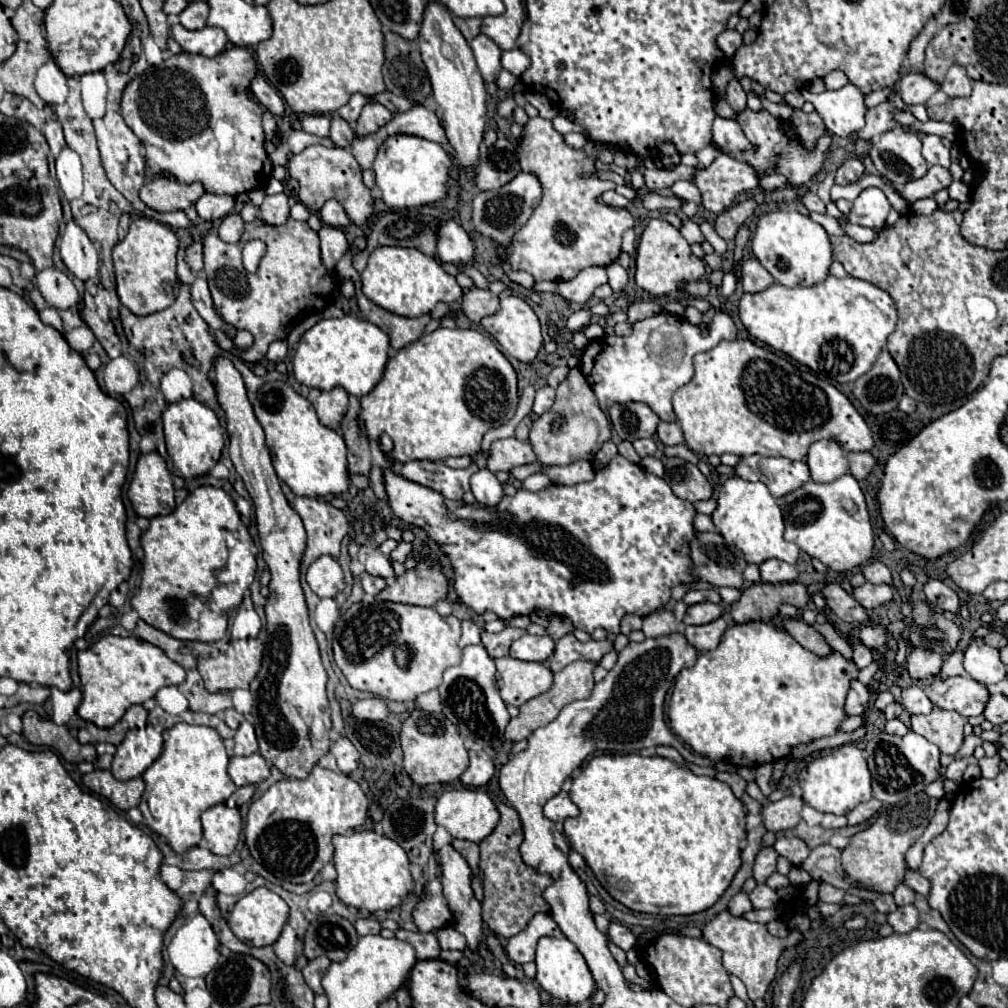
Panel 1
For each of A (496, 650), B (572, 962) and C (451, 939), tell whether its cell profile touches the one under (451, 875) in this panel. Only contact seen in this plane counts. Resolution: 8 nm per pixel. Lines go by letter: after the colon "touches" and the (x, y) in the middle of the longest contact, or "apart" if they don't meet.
A: apart
B: apart
C: touches (462, 935)

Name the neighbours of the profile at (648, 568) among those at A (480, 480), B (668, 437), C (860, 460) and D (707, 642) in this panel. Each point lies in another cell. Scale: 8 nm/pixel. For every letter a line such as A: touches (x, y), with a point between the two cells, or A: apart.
A: touches (490, 506)
B: apart
C: apart
D: apart

